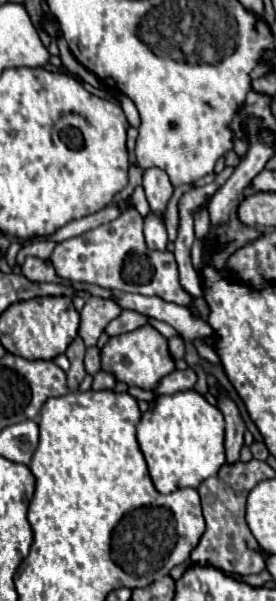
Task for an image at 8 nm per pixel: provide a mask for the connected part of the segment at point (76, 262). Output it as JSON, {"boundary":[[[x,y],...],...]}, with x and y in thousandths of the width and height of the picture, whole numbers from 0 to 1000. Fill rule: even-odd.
{"boundary":[[[489,346],[446,349],[438,359],[395,373],[366,373],[344,383],[214,403],[185,423],[185,439],[199,443],[207,459],[250,469],[308,469],[431,486],[576,493],[583,499],[649,509],[692,506],[685,489],[670,489],[649,476],[627,423],[605,416],[540,416],[525,409],[518,359]]]}

